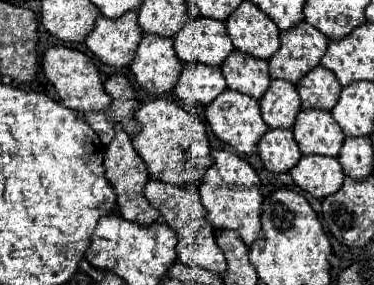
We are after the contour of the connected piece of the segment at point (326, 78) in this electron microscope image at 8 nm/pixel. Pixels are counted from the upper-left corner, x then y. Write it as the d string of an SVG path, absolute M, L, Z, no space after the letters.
M317 65L313 71L309 71L309 75L305 75L305 79L301 79L301 83L297 83L297 91L303 101L303 109L315 107L331 111L339 99L341 83L337 83L333 71L323 65Z

